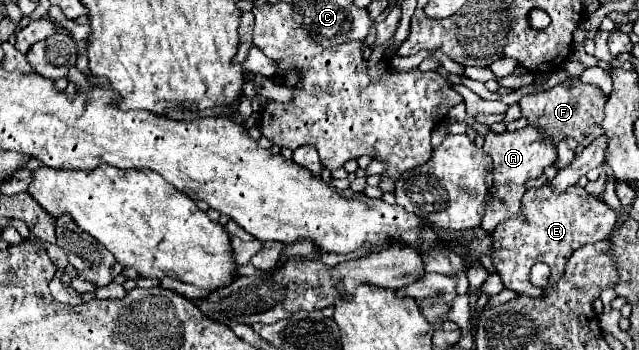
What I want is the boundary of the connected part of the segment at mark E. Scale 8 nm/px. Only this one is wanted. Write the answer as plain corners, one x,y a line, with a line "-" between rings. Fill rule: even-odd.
549,184
531,188
523,196
521,212
523,218
505,220
493,230
497,246
493,254
493,266
501,276
505,288
525,296
543,296
545,292
543,288
535,288
529,282
529,270
533,264
545,262
551,268
549,284
555,284
563,276
565,264
571,254
589,242
607,240
617,222
617,214
613,208
587,194
585,188
579,186
571,186
563,194
557,194

